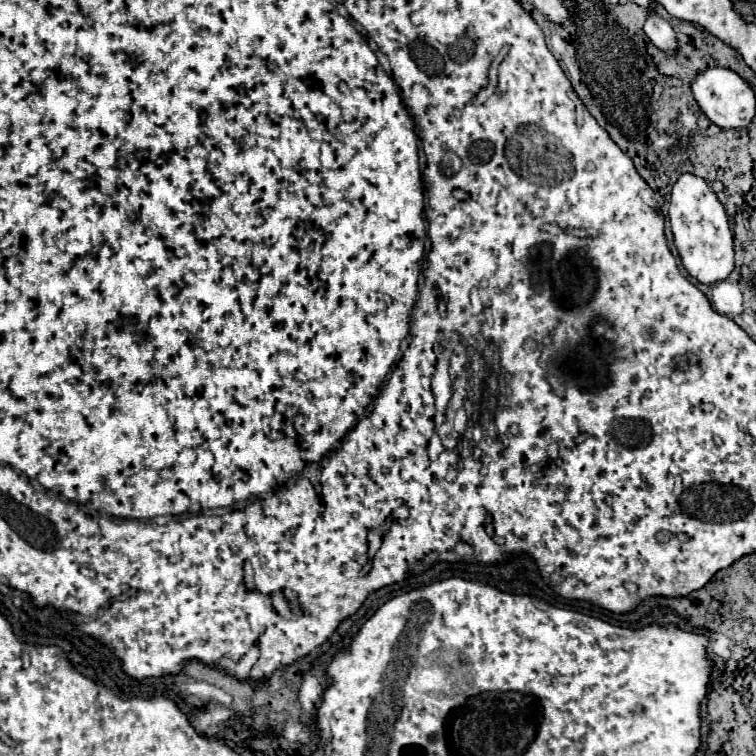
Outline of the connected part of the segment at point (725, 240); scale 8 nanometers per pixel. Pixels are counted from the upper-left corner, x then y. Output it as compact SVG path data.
M689 172L677 178L677 182L671 188L669 220L681 262L693 278L697 278L703 284L713 284L725 280L731 274L731 270L735 268L735 260L729 220L723 204L703 178Z

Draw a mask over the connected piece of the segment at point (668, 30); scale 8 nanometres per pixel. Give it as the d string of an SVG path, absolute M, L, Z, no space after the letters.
M653 13L646 20L645 34L661 50L665 50L665 52L677 50L677 40L675 40L675 32L673 32L671 24L659 15Z

